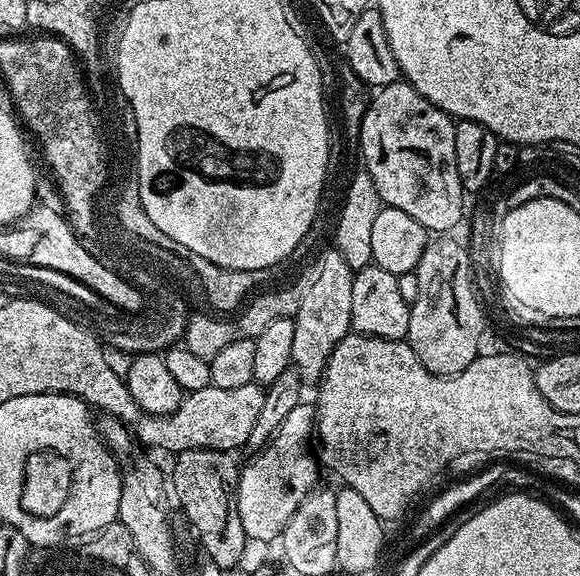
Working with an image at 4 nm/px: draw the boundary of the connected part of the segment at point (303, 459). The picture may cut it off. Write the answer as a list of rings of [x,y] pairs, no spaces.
[[[302,403],[294,406],[266,447],[253,455],[255,457],[248,464],[242,465],[235,497],[237,510],[241,514],[241,526],[245,526],[248,541],[278,541],[302,499],[316,489],[315,479],[319,476],[320,465],[317,460],[315,465],[314,458],[307,453],[307,443],[310,440],[312,443],[314,428],[314,407],[306,408]]]

